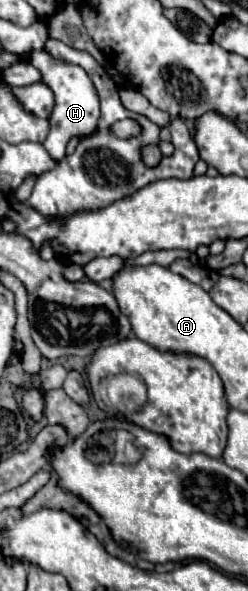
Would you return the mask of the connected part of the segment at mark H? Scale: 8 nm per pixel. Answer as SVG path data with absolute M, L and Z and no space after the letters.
M46 49L32 51L30 63L42 73L42 81L52 89L54 99L56 99L54 111L48 119L50 121L50 133L44 139L42 145L54 161L60 161L66 155L66 143L68 143L70 137L74 137L74 135L84 137L84 135L88 135L96 129L96 123L98 123L98 117L100 117L98 93L94 89L94 83L88 77L88 73L82 67L70 65L66 61L58 61L50 53L46 53Z

